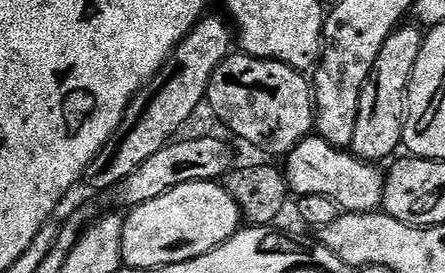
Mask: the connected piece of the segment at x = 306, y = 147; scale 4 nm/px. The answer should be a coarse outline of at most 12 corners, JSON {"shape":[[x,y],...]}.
{"shape":[[313,134],[282,171],[297,197],[344,212],[383,205],[385,173]]}

